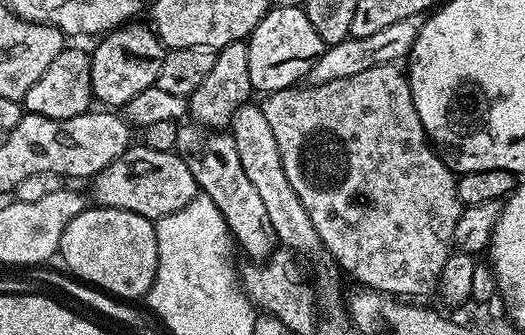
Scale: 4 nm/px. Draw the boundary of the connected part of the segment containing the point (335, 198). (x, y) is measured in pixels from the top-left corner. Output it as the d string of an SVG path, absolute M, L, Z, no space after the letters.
M399 64L373 66L373 70L365 70L361 74L353 74L353 78L337 78L337 82L296 86L277 90L262 101L261 107L265 119L273 129L273 138L277 138L277 150L281 150L281 166L285 166L285 175L293 185L297 198L301 198L301 206L309 210L309 218L313 218L313 226L317 226L317 234L321 242L329 250L336 265L347 275L351 274L359 280L362 287L370 291L383 292L397 298L423 298L429 292L434 293L438 287L441 270L444 269L447 256L453 252L455 227L465 205L459 200L456 173L443 161L442 156L427 139L427 132L421 126L421 118L417 114L417 106L413 106L413 94L409 90L406 71Z

